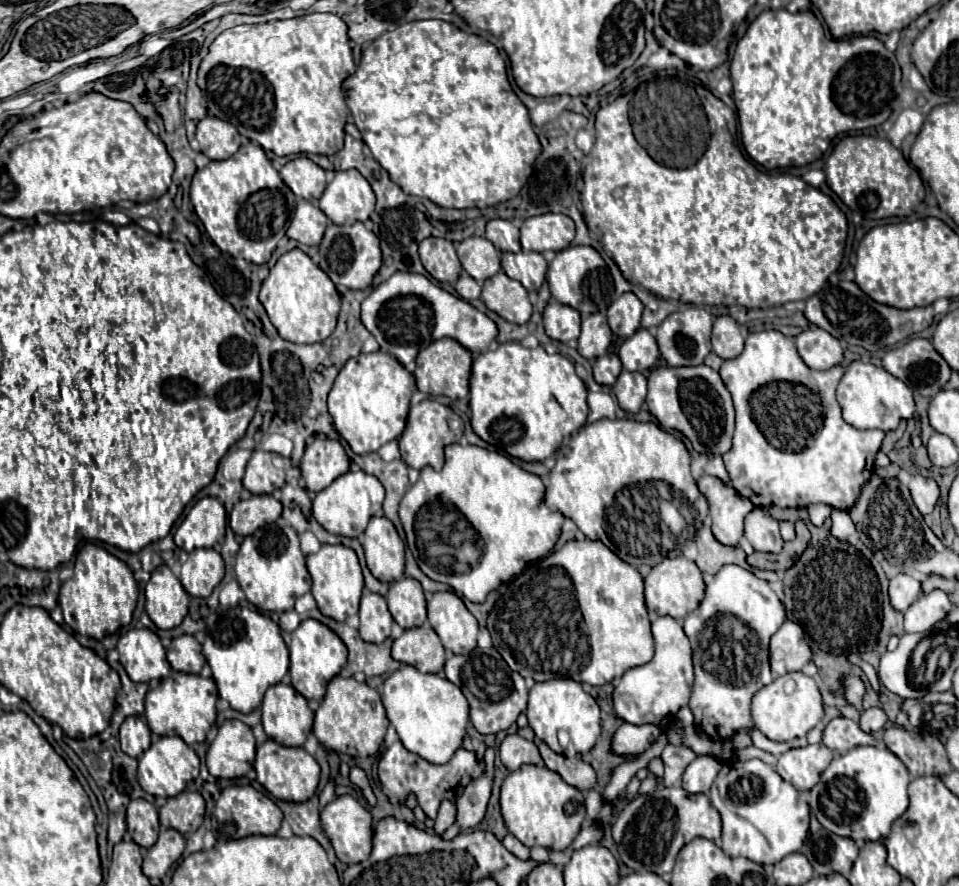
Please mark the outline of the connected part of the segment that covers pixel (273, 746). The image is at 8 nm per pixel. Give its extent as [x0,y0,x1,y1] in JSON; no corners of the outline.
[255,738,319,802]

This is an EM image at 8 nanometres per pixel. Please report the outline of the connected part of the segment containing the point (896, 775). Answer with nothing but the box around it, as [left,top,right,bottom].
[809,746,909,842]

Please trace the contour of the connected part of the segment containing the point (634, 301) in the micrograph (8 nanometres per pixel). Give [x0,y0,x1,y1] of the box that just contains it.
[607,292,643,338]

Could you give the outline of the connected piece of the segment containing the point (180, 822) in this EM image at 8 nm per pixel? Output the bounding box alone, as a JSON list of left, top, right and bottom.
[159,790,205,834]

